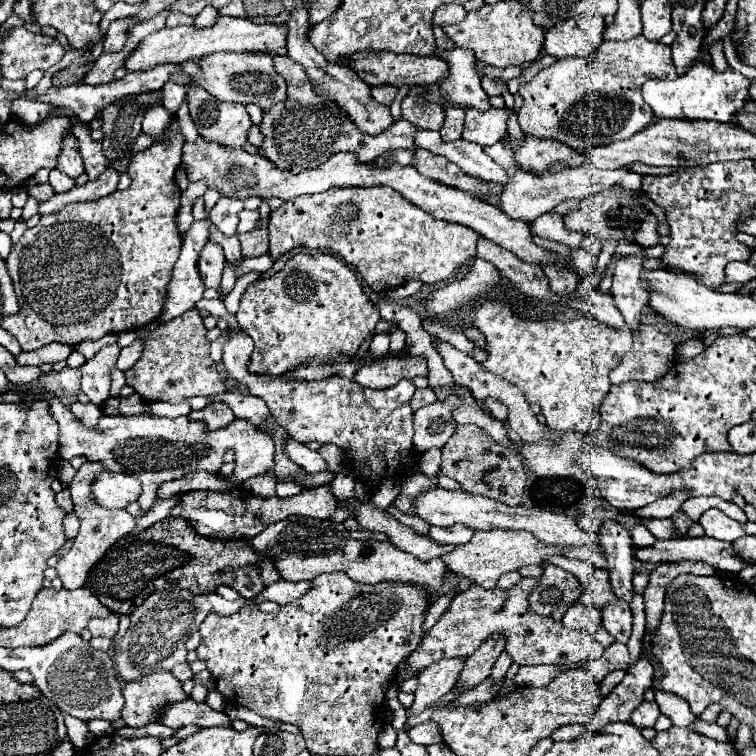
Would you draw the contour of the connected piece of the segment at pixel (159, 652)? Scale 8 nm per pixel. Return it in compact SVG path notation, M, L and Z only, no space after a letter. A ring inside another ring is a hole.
M170 590L170 592L152 592L146 602L130 616L132 624L120 644L114 650L114 666L116 674L124 682L134 682L142 676L154 674L154 672L172 672L176 664L186 662L186 646L184 640L192 630L198 630L204 618L212 614L220 616L232 616L248 606L246 598L238 598L236 602L224 600L220 594L192 594L182 590Z

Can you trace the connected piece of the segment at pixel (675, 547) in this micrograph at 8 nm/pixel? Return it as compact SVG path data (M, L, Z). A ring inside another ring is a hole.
M710 536L702 538L672 538L672 540L656 540L656 544L640 548L636 552L636 558L646 562L682 562L682 560L694 560L694 562L706 562L714 568L728 570L732 574L738 574L746 562L740 560L732 544L720 542Z

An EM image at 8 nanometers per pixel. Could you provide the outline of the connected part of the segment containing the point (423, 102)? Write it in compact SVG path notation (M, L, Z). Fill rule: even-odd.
M408 94L402 100L402 120L408 120L422 130L440 130L444 112L442 112L440 104L436 104L436 102L432 104L422 96Z

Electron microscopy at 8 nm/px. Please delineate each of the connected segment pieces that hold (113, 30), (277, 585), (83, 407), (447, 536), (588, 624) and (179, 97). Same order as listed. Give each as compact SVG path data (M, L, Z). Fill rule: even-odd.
M116 20L116 22L112 22L110 24L110 28L108 28L108 32L106 32L106 38L104 38L104 48L108 48L108 50L114 50L114 48L122 48L122 44L124 44L124 32L126 32L126 28L130 28L134 22L130 22L130 20Z
M278 580L274 584L270 584L260 596L252 598L252 602L258 606L262 600L272 600L276 604L290 604L300 600L310 588L314 586L314 582L310 580L302 580L302 582L286 582L286 580Z
M76 402L76 404L70 406L70 410L72 410L72 414L74 414L84 426L96 426L98 420L102 418L102 410L100 410L96 404L92 404L92 402L88 402L88 404Z
M454 524L450 528L438 528L438 526L432 526L428 536L432 540L436 540L438 544L454 544L454 546L462 546L462 544L468 544L470 538L472 538L472 530L462 526L462 524Z
M576 602L574 606L570 606L562 618L562 624L566 628L574 628L574 630L588 630L590 634L594 634L598 630L602 622L600 612L594 612L594 608L586 608L582 602Z
M166 82L164 88L162 88L162 92L164 92L164 106L172 114L176 114L178 108L180 108L180 104L184 102L184 86L174 84L174 82Z

